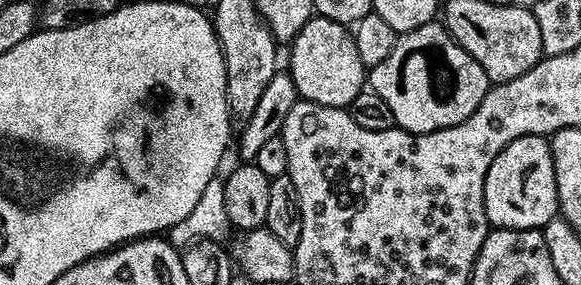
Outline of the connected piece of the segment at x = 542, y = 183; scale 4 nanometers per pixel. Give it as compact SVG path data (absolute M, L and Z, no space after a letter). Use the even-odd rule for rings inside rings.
M544 136L515 138L491 162L485 179L485 213L490 225L498 228L544 229L558 215L557 183L552 143Z

